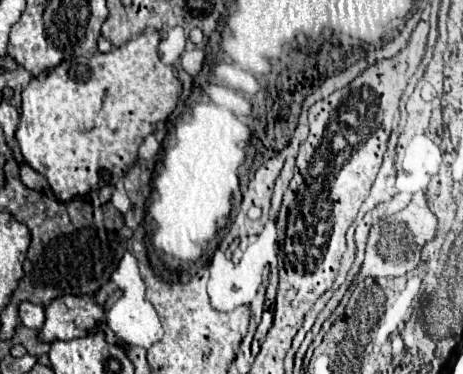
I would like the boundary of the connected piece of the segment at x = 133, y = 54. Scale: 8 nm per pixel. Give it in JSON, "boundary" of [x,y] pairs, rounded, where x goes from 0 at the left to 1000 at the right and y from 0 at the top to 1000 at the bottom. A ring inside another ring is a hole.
{"boundary":[[[320,78],[238,142],[207,142],[194,158],[164,152],[156,163],[138,163],[121,184],[69,211],[48,243],[48,307],[35,372],[52,430],[104,479],[130,537],[151,537],[263,479],[298,425],[298,393],[315,361],[333,356],[337,329],[359,324],[359,313],[376,297],[393,249],[393,222],[384,217],[376,179],[346,163],[341,115],[341,83]]]}

